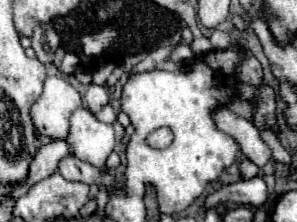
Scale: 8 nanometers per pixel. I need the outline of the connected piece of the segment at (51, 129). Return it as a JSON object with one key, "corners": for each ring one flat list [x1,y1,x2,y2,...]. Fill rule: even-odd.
{"corners":[[48,76,44,80,44,92,32,104,30,116,34,128,52,140,66,138,70,114,82,106,78,90,60,76]]}

